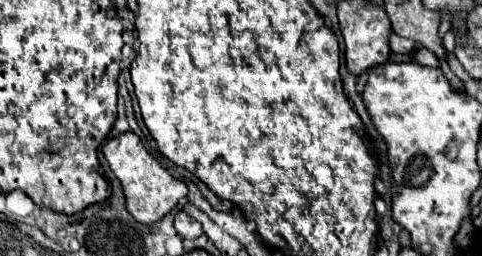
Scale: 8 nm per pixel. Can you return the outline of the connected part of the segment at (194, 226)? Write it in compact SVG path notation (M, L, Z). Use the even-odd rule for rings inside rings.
M179 212L175 216L175 230L181 238L199 238L203 234L203 228L197 220L193 220L189 214Z

